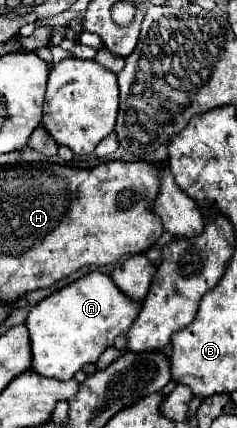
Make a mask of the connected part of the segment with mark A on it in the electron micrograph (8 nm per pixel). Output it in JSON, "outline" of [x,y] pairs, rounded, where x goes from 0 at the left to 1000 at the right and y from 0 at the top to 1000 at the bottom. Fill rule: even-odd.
{"outline":[[[380,636],[371,645],[211,687],[160,706],[110,743],[135,813],[135,864],[236,888],[312,883],[321,869],[354,864],[354,855],[405,850],[422,827],[473,808],[481,790],[549,766],[591,715],[599,710],[549,710],[549,701],[481,673],[481,659],[422,636]]]}

